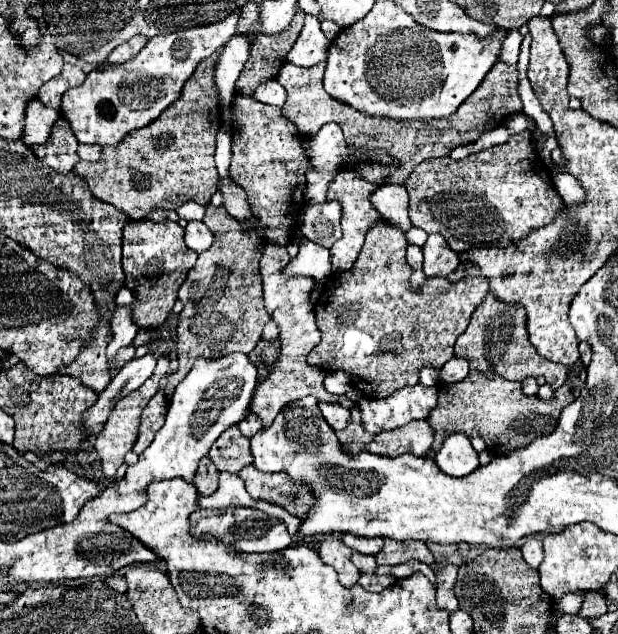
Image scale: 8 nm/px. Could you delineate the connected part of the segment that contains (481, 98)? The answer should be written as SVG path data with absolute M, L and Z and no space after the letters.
M321 62L313 68L299 68L293 64L283 64L277 74L277 82L287 90L287 100L281 106L281 114L295 122L303 136L315 136L323 124L335 122L343 128L343 134L351 146L373 150L383 148L389 150L393 158L403 162L401 168L389 166L389 180L393 184L405 184L413 166L427 158L441 158L449 156L455 146L475 142L483 132L501 126L509 116L523 112L523 104L519 98L519 72L517 66L497 62L487 78L479 84L479 90L451 114L451 118L425 118L425 120L411 120L411 122L391 122L389 118L371 118L369 114L359 114L353 106L331 98L323 90L323 74L327 62Z

